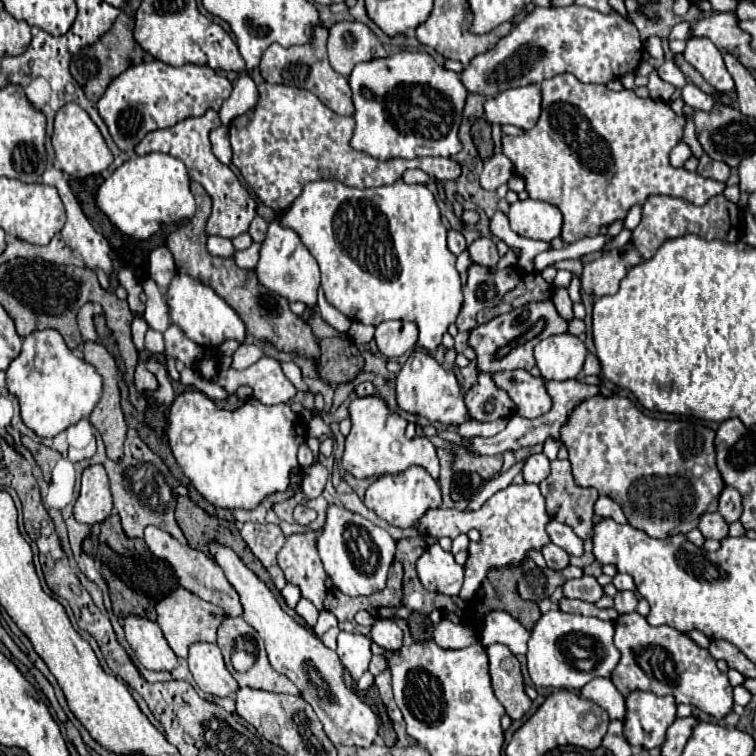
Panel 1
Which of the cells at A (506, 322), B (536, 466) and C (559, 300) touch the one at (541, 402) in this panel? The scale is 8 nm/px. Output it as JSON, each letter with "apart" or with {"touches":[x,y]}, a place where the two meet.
{"A":{"touches":[511,370]},"B":"apart","C":"apart"}

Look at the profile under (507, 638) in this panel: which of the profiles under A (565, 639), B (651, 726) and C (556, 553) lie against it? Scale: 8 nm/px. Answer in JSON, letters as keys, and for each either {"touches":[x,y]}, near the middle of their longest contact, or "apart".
{"A":{"touches":[527,642]},"B":"apart","C":"apart"}

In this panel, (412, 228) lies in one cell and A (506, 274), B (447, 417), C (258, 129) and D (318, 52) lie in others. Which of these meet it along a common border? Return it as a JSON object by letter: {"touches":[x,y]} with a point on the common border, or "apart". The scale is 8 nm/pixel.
{"A":{"touches":[462,301]},"B":{"touches":[423,350]},"C":{"touches":[341,182]},"D":"apart"}

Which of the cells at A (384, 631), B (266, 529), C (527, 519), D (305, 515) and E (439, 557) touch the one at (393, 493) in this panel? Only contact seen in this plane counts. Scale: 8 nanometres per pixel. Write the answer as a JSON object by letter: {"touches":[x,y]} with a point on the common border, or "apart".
{"A":"apart","B":"apart","C":{"touches":[423,513]},"D":"apart","E":"apart"}

